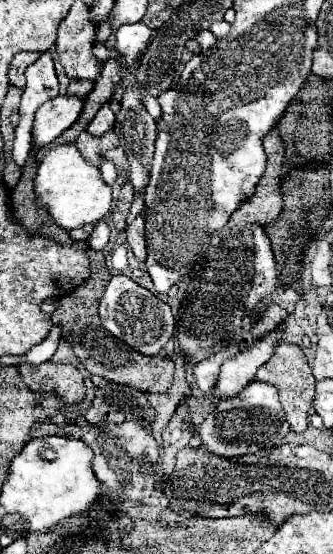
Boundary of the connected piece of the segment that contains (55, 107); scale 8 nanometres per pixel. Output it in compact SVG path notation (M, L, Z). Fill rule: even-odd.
M58 95L52 101L44 103L36 111L36 121L32 131L34 145L44 147L46 143L54 141L72 123L76 123L82 109L84 109L84 97L76 97L76 95Z

